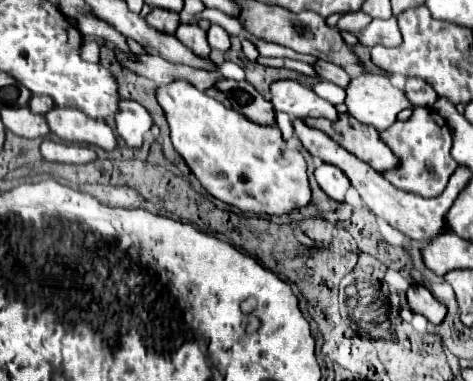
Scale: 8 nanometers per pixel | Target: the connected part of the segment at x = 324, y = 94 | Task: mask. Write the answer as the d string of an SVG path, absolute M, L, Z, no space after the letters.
M320 80L314 86L314 91L318 96L332 103L338 113L347 112L347 106L344 104L346 93L339 86L324 80Z

